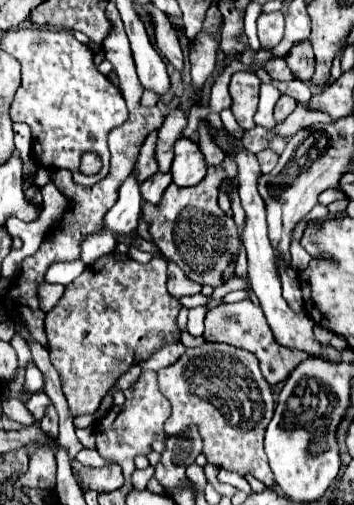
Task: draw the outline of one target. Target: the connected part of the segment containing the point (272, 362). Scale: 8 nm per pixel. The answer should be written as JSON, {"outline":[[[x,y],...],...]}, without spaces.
{"outline":[[[244,299],[244,301],[238,301],[238,303],[220,304],[206,314],[204,326],[204,339],[206,341],[228,343],[232,347],[240,347],[240,349],[246,349],[246,351],[254,353],[260,361],[262,375],[266,377],[266,381],[270,385],[274,385],[278,381],[284,381],[300,361],[312,357],[304,351],[288,349],[288,347],[282,347],[282,345],[274,343],[274,335],[270,331],[270,325],[266,323],[266,317],[262,313],[262,309],[258,305],[254,305],[250,299]]]}

